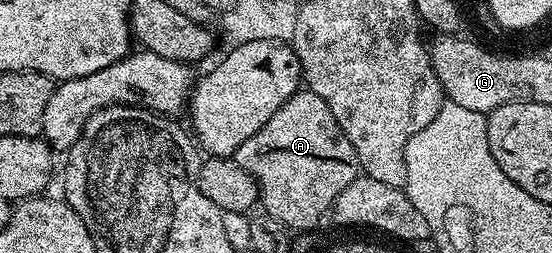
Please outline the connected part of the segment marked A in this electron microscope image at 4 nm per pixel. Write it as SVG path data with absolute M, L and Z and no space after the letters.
M299 89L291 99L284 101L284 105L280 105L280 109L276 109L276 113L272 113L272 117L268 117L268 121L264 121L264 125L260 129L256 129L256 133L252 133L252 137L248 137L248 141L244 141L244 145L240 145L240 149L236 149L232 157L240 165L240 169L244 169L258 183L261 210L276 221L280 221L294 233L316 226L322 215L324 217L329 212L336 197L340 197L340 193L344 193L344 189L348 189L348 185L352 185L352 181L357 179L360 174L356 149L352 149L352 141L348 141L348 137L344 137L344 129L340 129L340 125L336 125L336 117L332 117L332 109L328 109L328 105L324 105L324 101L320 101L320 97L316 97L316 93L312 93L308 89Z

